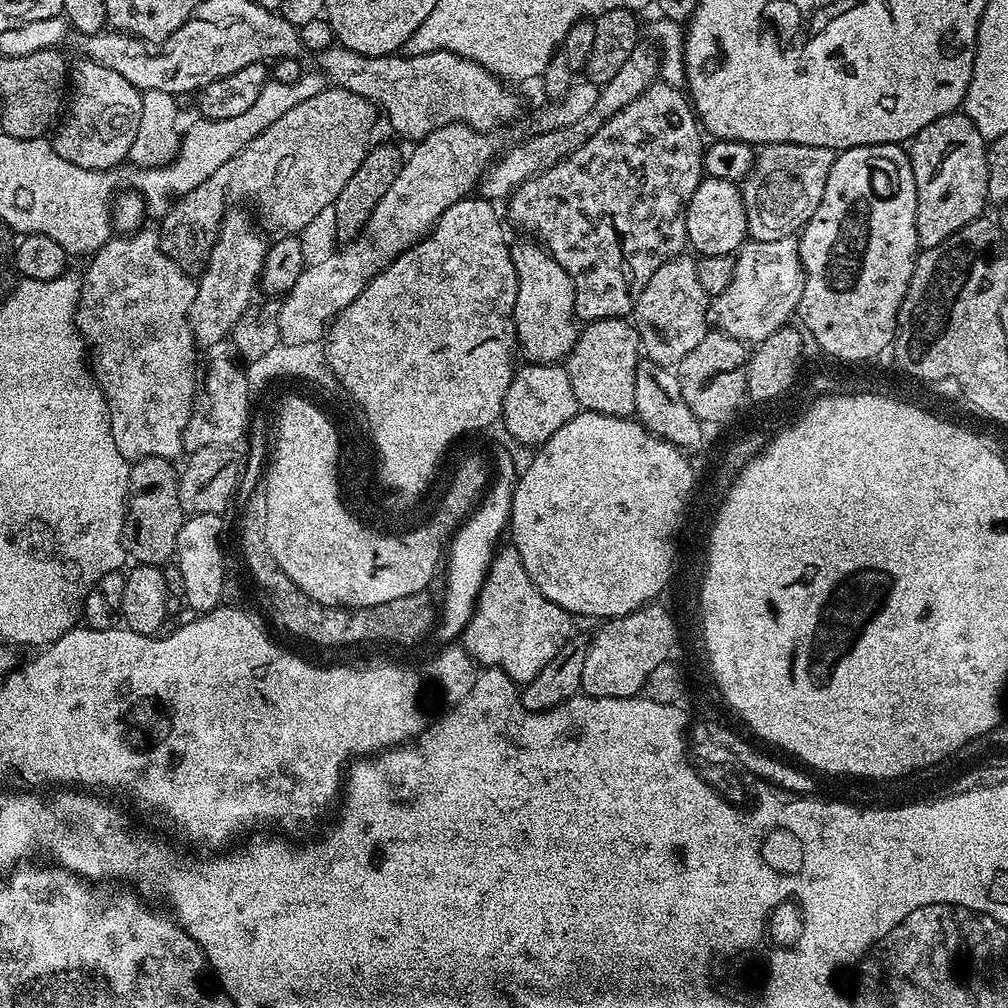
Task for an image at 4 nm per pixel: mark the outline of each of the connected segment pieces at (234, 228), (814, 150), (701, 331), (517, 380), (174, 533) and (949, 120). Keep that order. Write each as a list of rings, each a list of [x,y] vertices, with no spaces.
[[[235,210],[229,211],[227,215],[225,215],[223,223],[220,224],[220,233],[216,236],[216,244],[212,248],[212,252],[208,255],[208,259],[203,265],[202,271],[199,273],[199,275],[201,274],[201,276],[198,276],[194,302],[191,303],[190,314],[188,315],[188,320],[191,322],[192,333],[196,339],[197,345],[211,346],[221,343],[221,341],[223,341],[225,337],[227,337],[229,333],[231,333],[232,327],[235,326],[238,322],[238,318],[242,318],[242,314],[245,312],[245,310],[247,310],[247,308],[251,308],[254,303],[254,297],[252,297],[252,295],[255,294],[256,288],[258,292],[260,276],[262,275],[262,273],[264,273],[264,260],[268,256],[270,244],[269,241],[266,242],[263,240],[263,238],[265,239],[265,237],[262,235],[261,229],[254,223],[254,220],[253,224],[254,225],[252,225],[251,218],[248,217],[246,213],[235,212]]]
[[[766,144],[755,153],[752,172],[742,184],[748,236],[758,242],[796,236],[814,218],[830,166],[834,166],[837,149],[801,144]]]
[[[681,254],[658,266],[658,270],[650,274],[650,282],[646,282],[630,316],[640,337],[643,355],[659,364],[679,366],[682,358],[686,358],[710,330],[710,293],[698,278],[696,260]]]
[[[525,363],[523,367],[513,371],[512,381],[506,390],[507,425],[517,445],[539,446],[545,444],[558,430],[562,430],[562,426],[566,426],[566,422],[570,422],[570,418],[581,411],[581,406],[574,398],[574,386],[570,386],[567,367],[530,363]]]
[[[142,458],[128,469],[128,503],[124,509],[124,551],[136,564],[164,566],[176,554],[178,530],[186,514],[178,498],[178,468],[166,458]]]
[[[953,114],[930,122],[913,136],[910,155],[916,183],[916,239],[921,249],[933,248],[977,219],[989,203],[988,149],[974,122],[963,114]]]

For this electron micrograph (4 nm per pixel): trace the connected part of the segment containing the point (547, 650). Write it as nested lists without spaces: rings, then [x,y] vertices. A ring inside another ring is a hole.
[[[515,546],[507,547],[501,547],[492,558],[480,596],[476,599],[476,609],[472,611],[470,622],[462,629],[462,645],[477,665],[500,668],[517,686],[525,686],[569,643],[571,636],[568,635],[572,632],[574,620],[569,612],[562,610],[562,606],[550,602],[540,593],[522,566],[522,554],[518,554]]]

